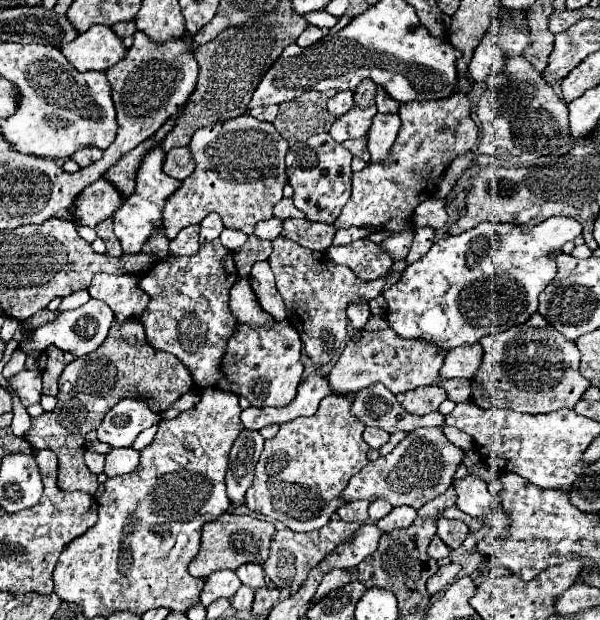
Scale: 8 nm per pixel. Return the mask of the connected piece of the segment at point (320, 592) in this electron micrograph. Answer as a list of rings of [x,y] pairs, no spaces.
[[[330,570],[330,572],[322,578],[322,582],[320,582],[320,586],[318,586],[318,590],[316,590],[314,598],[312,598],[312,604],[318,602],[320,598],[324,598],[330,590],[336,590],[336,588],[348,584],[350,580],[352,580],[352,578],[350,578],[344,570]]]

